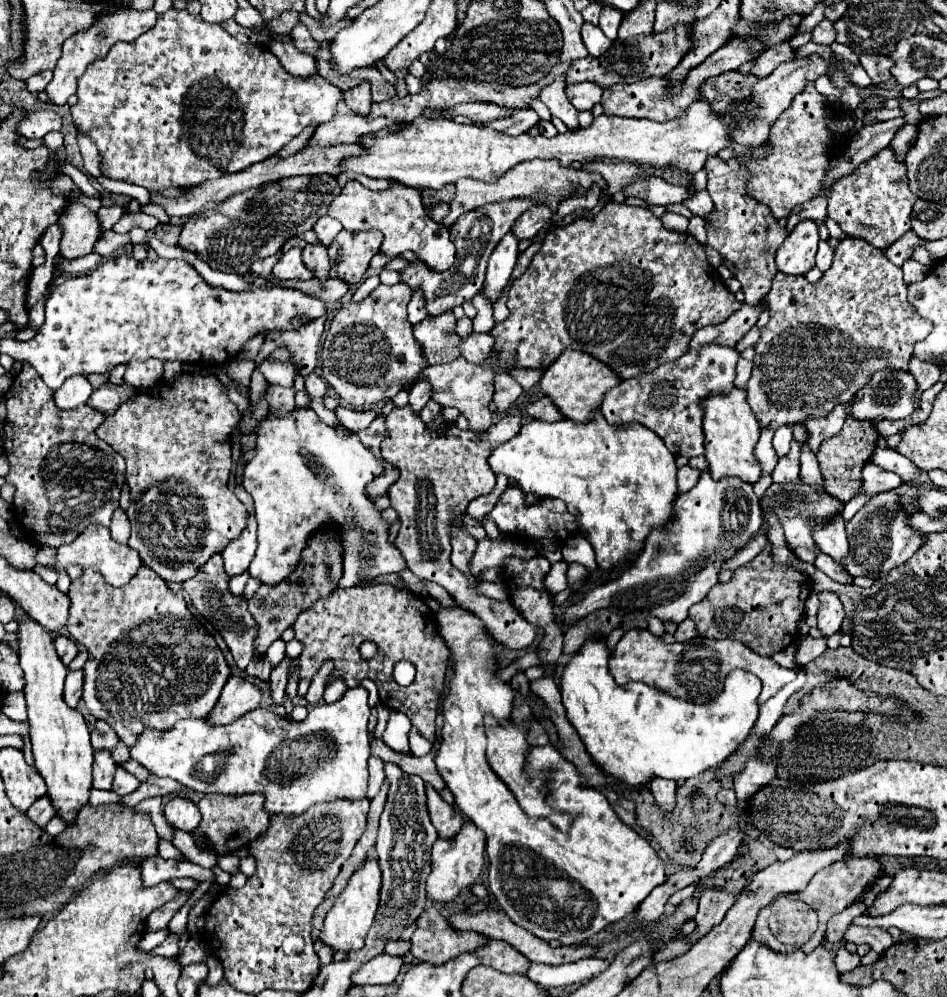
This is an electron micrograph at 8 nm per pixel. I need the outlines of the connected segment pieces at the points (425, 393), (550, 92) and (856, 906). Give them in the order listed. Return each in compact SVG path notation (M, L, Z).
M418 379L416 385L410 389L410 407L418 413L430 399L430 383Z
M564 75L554 77L554 81L540 91L540 101L550 109L550 113L566 123L568 129L576 129L578 125L578 109L566 97L566 79Z
M856 901L856 903L852 903L848 909L844 909L840 915L834 915L834 917L828 921L826 941L830 941L830 943L842 941L842 935L844 935L844 931L848 929L848 925L850 925L858 915L862 915L864 909L866 909L866 905L864 905L862 901Z

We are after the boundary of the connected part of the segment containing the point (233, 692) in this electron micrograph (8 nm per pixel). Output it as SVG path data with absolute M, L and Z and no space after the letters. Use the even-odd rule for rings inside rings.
M232 675L224 685L224 691L220 695L220 701L216 703L216 709L212 709L212 715L208 715L208 719L216 725L232 723L240 715L260 707L262 697L264 697L262 689L256 687L250 679Z

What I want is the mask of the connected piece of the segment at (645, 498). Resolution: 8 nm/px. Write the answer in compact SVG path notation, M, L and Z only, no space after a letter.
M594 409L592 419L586 423L572 423L570 419L524 423L512 439L502 443L488 457L488 467L496 475L506 475L524 493L562 499L568 511L576 515L580 531L592 543L596 561L602 569L612 569L628 561L632 553L638 553L640 547L644 547L648 531L652 527L662 527L664 521L672 517L672 499L676 497L674 455L664 441L644 425L632 423L630 427L612 427L606 423L600 409Z

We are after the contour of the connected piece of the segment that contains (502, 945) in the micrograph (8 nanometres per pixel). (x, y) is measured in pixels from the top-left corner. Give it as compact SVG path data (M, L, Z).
M490 939L484 945L480 945L476 951L472 951L482 965L492 967L496 971L502 971L506 975L526 975L530 967L530 959L516 951L510 943L502 939Z

